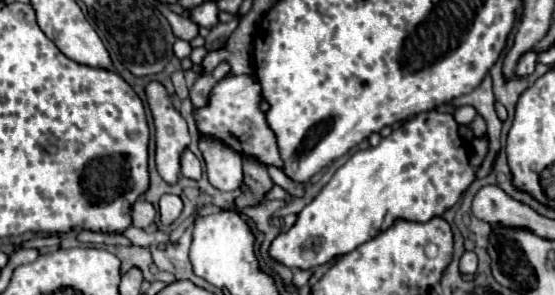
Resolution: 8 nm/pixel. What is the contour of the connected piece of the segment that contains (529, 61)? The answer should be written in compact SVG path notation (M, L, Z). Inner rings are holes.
M531 50L531 52L527 52L525 56L521 56L521 60L519 60L519 64L517 64L517 72L515 72L515 74L517 74L519 78L529 76L529 74L533 74L535 64L537 64L537 54Z

